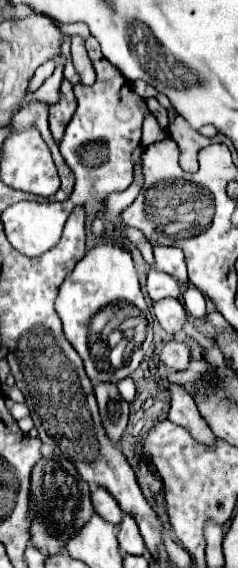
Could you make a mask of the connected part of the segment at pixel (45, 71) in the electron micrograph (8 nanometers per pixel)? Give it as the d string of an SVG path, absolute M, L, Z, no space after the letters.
M49 60L48 62L42 64L37 68L33 78L31 78L31 82L29 82L29 86L27 86L27 92L35 92L37 88L40 88L41 84L51 76L51 74L55 70L55 63L53 60Z

